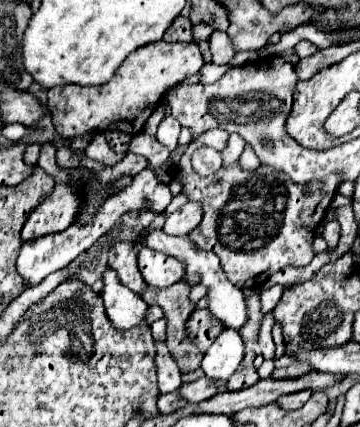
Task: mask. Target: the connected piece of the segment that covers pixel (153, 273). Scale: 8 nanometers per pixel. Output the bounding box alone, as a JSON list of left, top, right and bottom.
[139,248,185,288]

